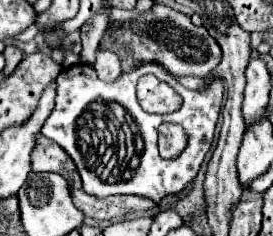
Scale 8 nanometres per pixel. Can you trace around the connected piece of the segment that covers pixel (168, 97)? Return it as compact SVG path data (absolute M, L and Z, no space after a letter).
M145 75L139 79L137 99L149 113L173 113L181 107L181 97L155 75Z

